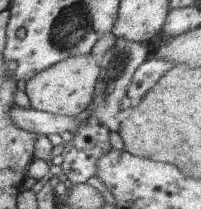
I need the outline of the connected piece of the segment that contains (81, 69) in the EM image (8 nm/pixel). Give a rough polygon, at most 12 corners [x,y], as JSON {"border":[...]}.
{"border":[[71,56],[26,81],[34,110],[76,116],[94,96],[97,58]]}

